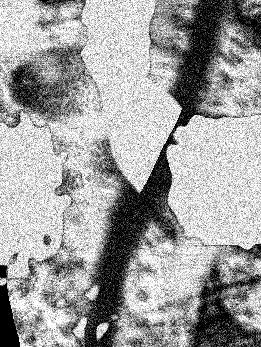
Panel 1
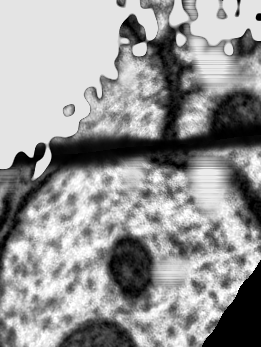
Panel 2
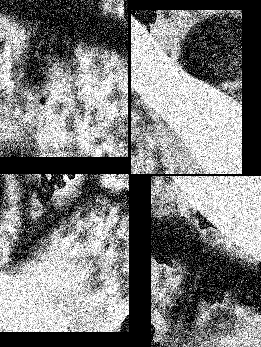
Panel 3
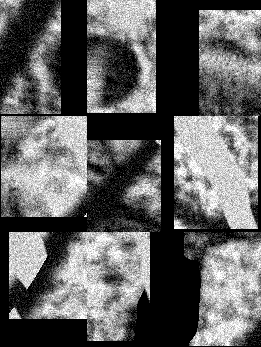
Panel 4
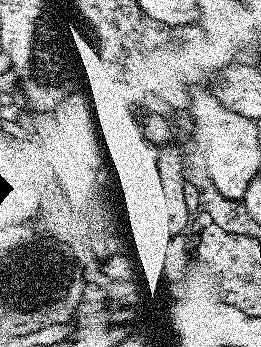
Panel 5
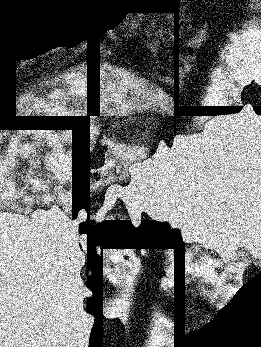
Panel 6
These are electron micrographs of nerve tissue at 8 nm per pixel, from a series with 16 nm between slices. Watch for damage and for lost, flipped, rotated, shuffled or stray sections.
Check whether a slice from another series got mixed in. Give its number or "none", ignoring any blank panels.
5

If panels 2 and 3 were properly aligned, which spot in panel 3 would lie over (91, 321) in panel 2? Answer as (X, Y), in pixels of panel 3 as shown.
(30, 137)

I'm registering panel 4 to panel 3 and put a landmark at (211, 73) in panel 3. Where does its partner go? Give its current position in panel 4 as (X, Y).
(114, 47)

